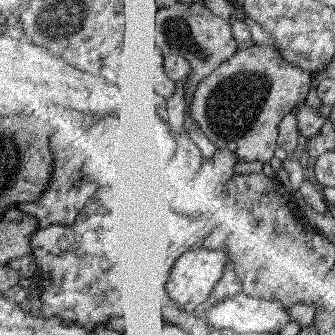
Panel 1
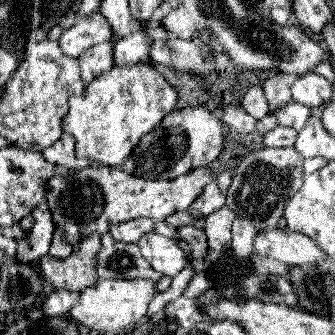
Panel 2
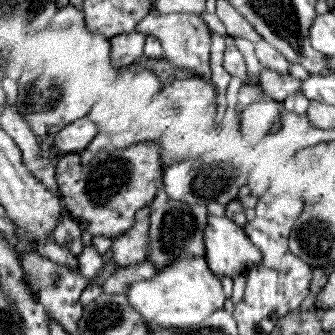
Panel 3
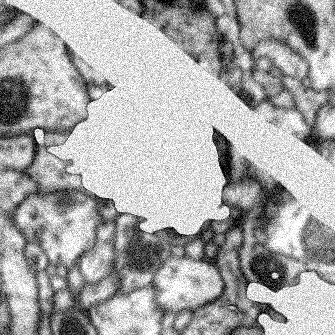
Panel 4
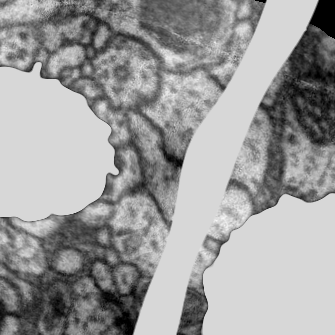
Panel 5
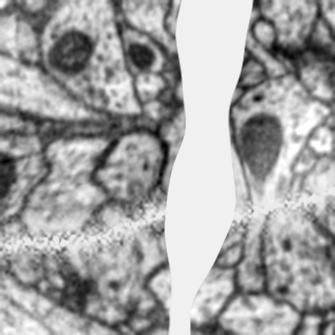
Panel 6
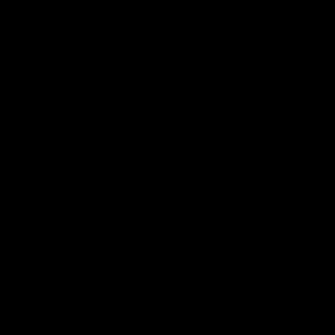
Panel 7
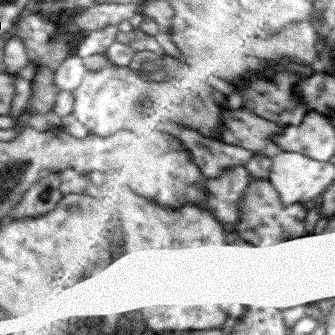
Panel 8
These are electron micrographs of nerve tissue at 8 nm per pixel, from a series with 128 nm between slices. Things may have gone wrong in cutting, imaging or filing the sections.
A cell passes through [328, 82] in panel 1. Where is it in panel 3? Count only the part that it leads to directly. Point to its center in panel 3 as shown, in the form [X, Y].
[267, 55]

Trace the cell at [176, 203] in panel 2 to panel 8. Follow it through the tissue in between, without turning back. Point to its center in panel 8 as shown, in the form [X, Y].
[262, 329]

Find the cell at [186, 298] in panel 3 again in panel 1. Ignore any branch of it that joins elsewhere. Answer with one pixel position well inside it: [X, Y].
[193, 277]

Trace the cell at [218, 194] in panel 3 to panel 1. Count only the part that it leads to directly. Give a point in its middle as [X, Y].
[238, 107]

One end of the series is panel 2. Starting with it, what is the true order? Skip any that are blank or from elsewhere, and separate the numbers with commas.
2, 3, 4, 5, 8, 6, 1

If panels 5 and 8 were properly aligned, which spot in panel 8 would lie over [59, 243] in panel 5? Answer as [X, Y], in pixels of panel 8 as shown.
[267, 110]

